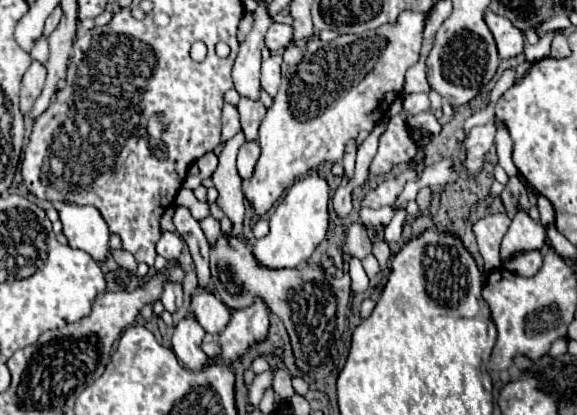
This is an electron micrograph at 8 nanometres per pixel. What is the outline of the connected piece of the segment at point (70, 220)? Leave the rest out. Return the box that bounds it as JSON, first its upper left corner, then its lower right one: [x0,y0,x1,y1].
[58,203,110,261]

